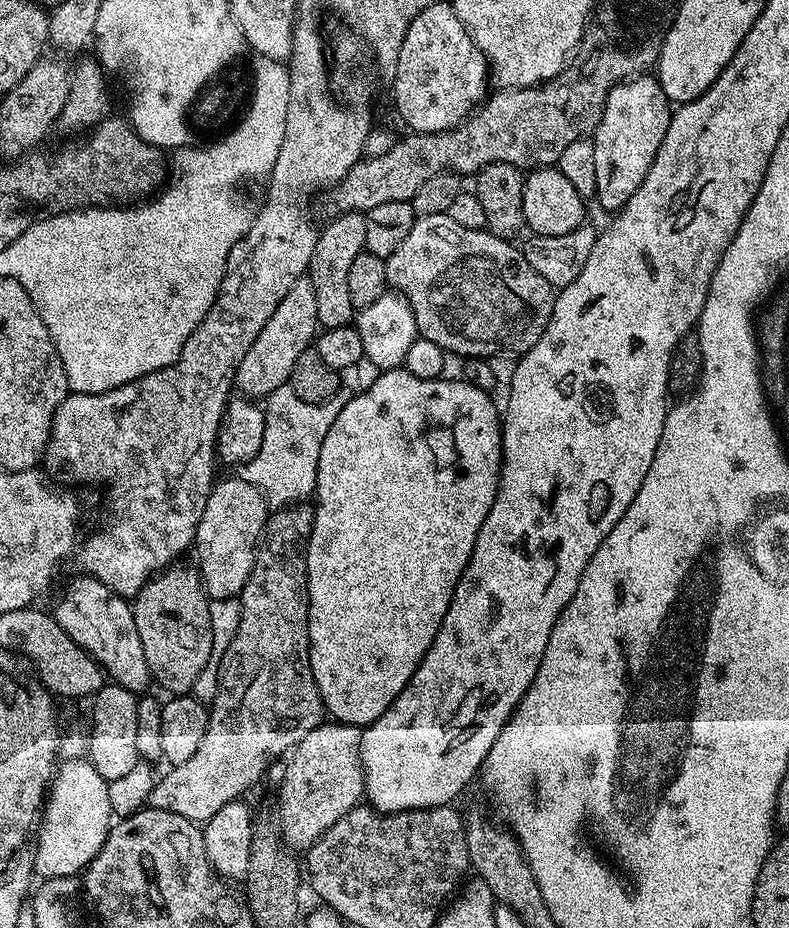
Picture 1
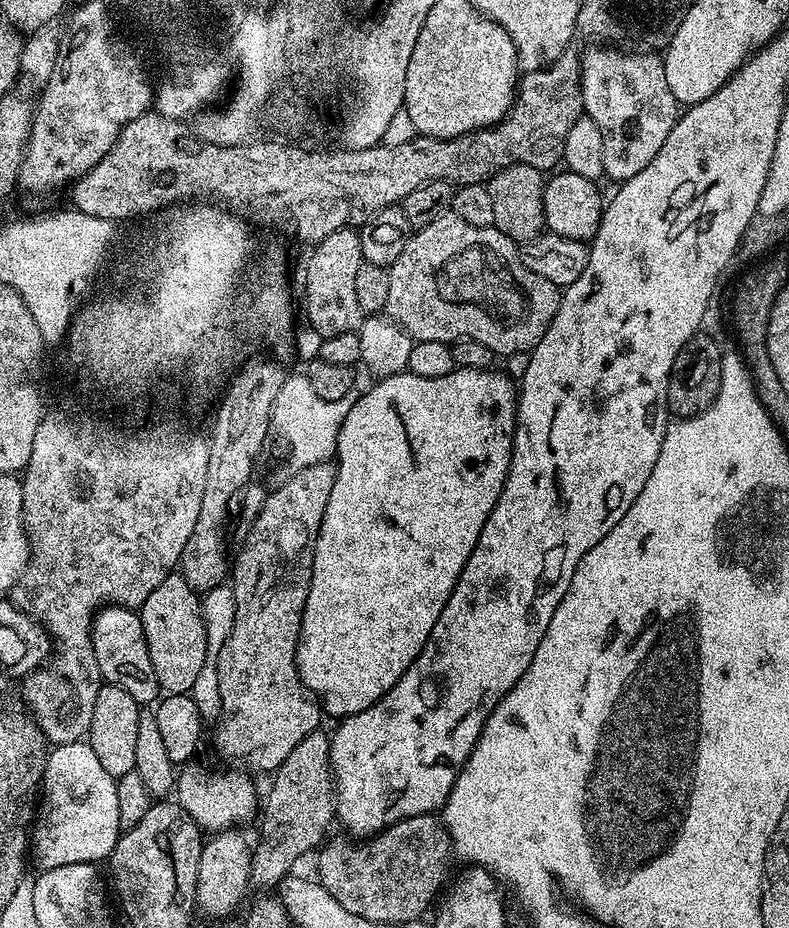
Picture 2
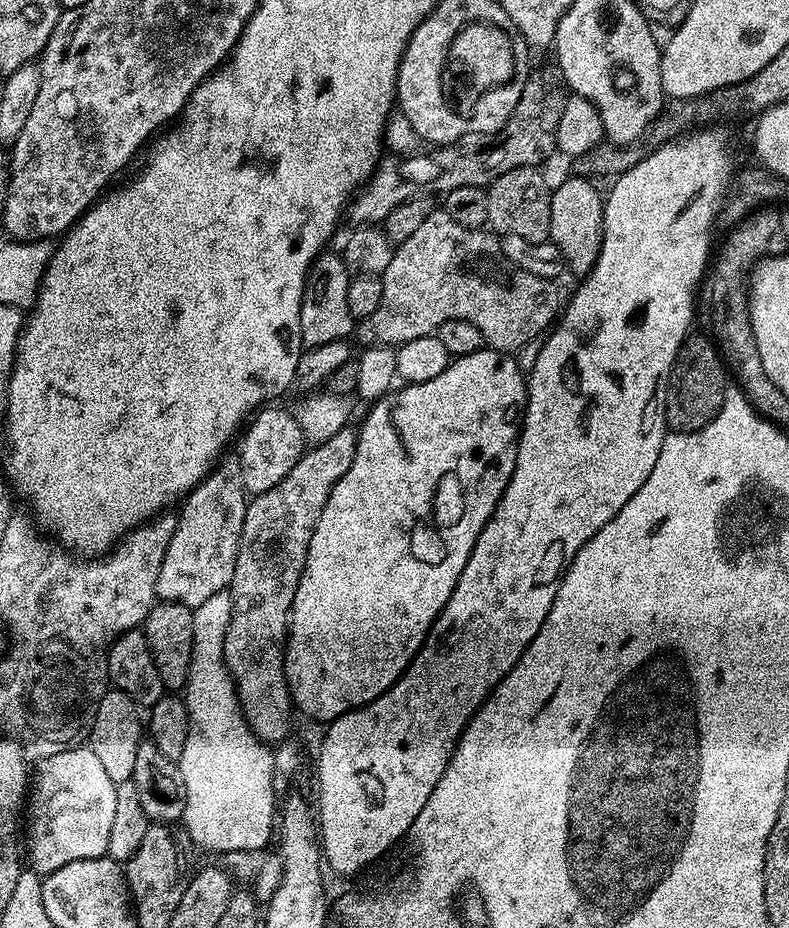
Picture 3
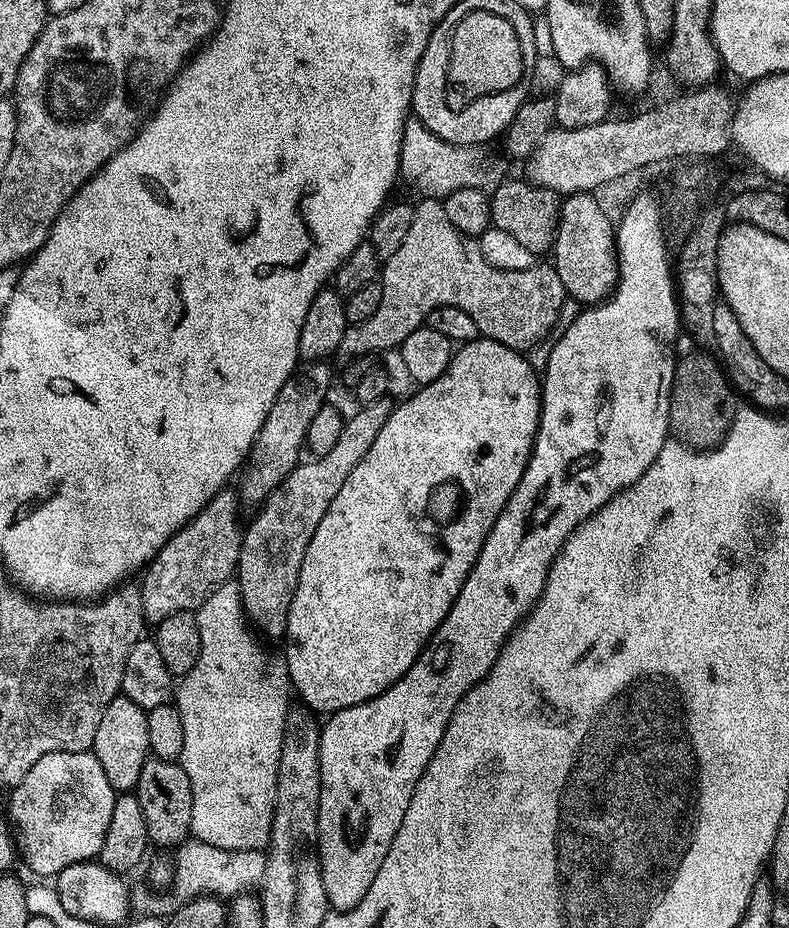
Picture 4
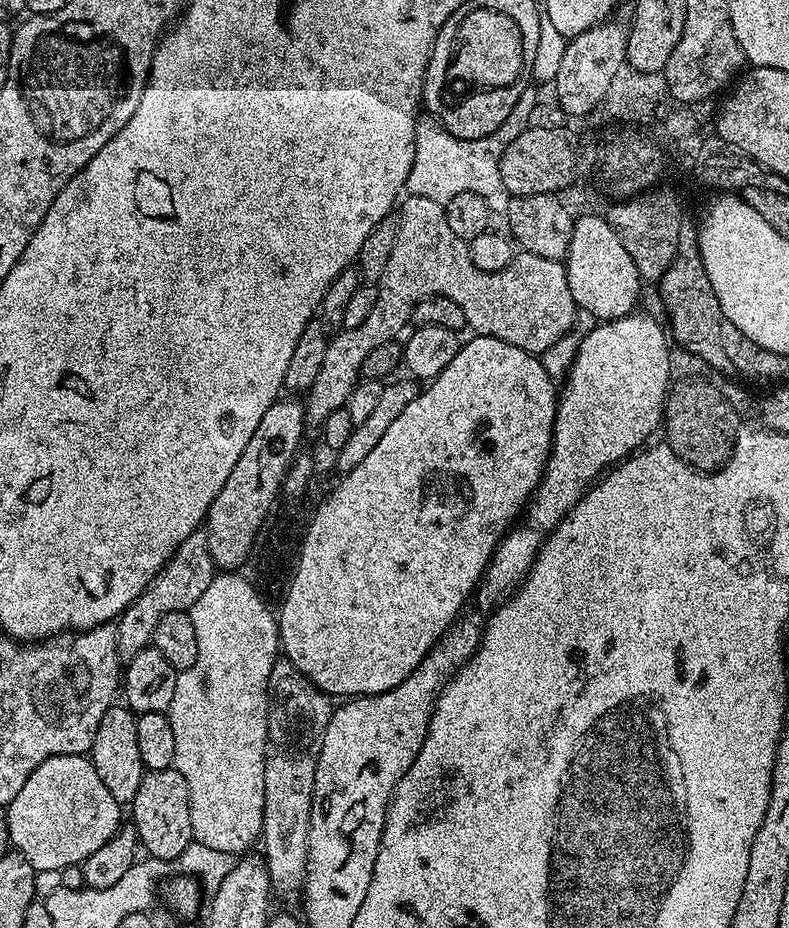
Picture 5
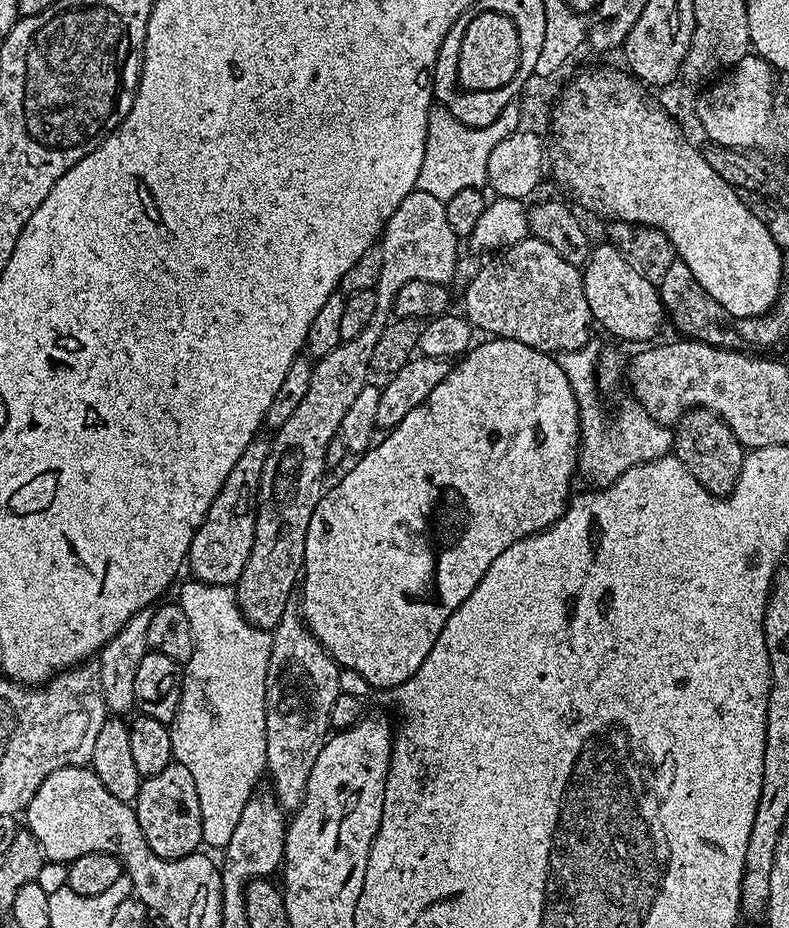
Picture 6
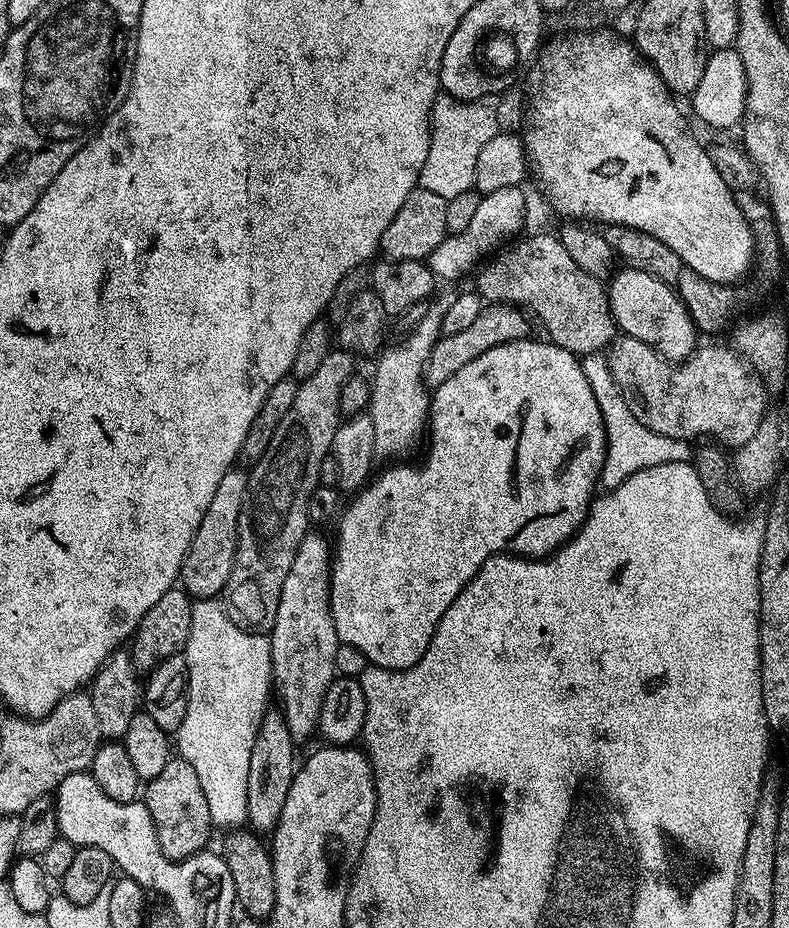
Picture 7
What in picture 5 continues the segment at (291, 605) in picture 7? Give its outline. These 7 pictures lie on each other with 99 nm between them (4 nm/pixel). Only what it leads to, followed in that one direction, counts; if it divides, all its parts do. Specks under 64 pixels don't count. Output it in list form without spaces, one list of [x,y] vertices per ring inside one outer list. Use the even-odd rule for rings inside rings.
[[[287,658],[277,659],[268,679],[268,757],[264,763],[264,830],[262,855],[268,865],[273,889],[279,892],[299,893],[304,887],[304,871],[308,857],[310,814],[314,794],[314,774],[322,738],[334,711],[333,701],[306,674]]]

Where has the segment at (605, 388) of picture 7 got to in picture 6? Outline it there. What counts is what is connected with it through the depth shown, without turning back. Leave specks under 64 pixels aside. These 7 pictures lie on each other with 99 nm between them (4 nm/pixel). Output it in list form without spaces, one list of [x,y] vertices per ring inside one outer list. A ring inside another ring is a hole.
[[[592,347],[559,353],[557,360],[579,404],[581,446],[577,455],[577,475],[587,483],[587,487],[595,490],[616,484],[618,478],[634,466],[669,455],[673,451],[674,431],[667,425],[654,422],[640,404],[629,402],[601,434],[602,424],[598,418],[600,410],[594,403],[594,392],[598,389],[597,370],[602,352]]]

